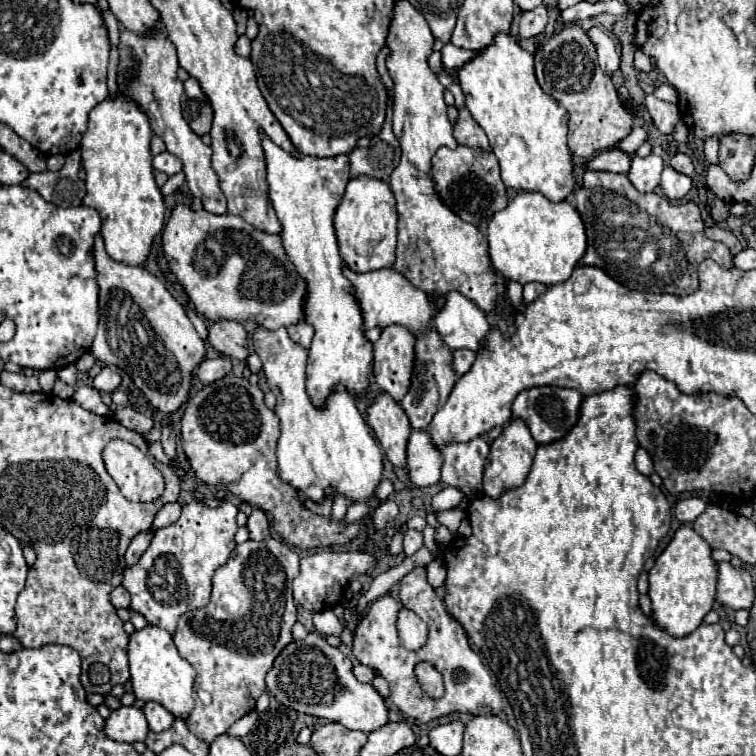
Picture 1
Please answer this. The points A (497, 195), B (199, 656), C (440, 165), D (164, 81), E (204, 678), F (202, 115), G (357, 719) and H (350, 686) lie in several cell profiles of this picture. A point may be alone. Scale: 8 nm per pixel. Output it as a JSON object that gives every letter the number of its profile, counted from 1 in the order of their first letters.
{"A":1,"B":2,"C":1,"D":3,"E":2,"F":4,"G":5,"H":5}

